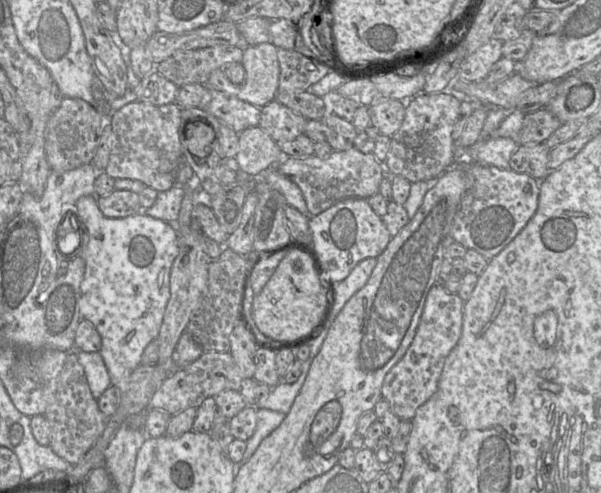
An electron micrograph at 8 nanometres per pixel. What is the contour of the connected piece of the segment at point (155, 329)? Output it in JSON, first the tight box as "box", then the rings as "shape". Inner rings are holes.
{"box":[72,195,178,390],"shape":[[[88,195],[76,202],[72,228],[79,234],[78,247],[83,241],[85,271],[80,285],[79,312],[81,318],[91,322],[100,334],[102,356],[111,385],[127,390],[132,371],[141,364],[145,347],[159,334],[166,304],[170,297],[170,270],[178,254],[175,224],[148,216],[144,212],[121,218],[108,218],[97,205],[97,196]]]}

